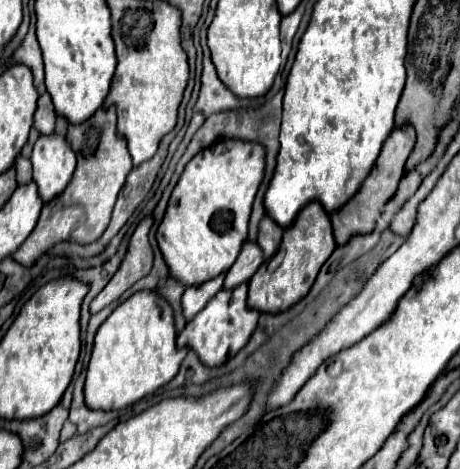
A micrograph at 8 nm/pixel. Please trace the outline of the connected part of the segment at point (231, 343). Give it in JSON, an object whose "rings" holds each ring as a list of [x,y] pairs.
{"rings":[[[240,285],[232,291],[220,291],[202,309],[202,313],[198,313],[192,321],[186,323],[184,331],[176,339],[176,345],[192,349],[206,367],[224,365],[230,357],[234,357],[248,343],[248,339],[252,337],[256,329],[256,321],[260,313],[246,307],[246,293],[248,293],[248,285]]]}

